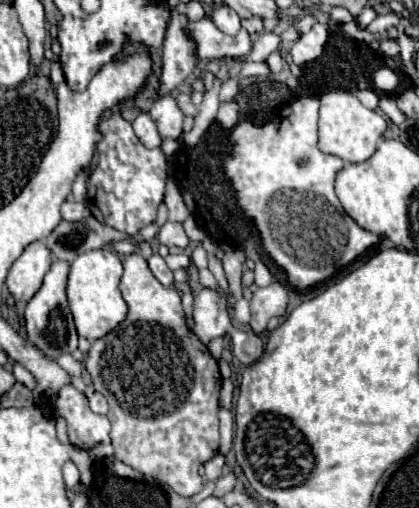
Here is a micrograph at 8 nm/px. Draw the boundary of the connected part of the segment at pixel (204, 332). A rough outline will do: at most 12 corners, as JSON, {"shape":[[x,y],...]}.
{"shape":[[218,290],[194,294],[194,328],[204,344],[232,330]]}

